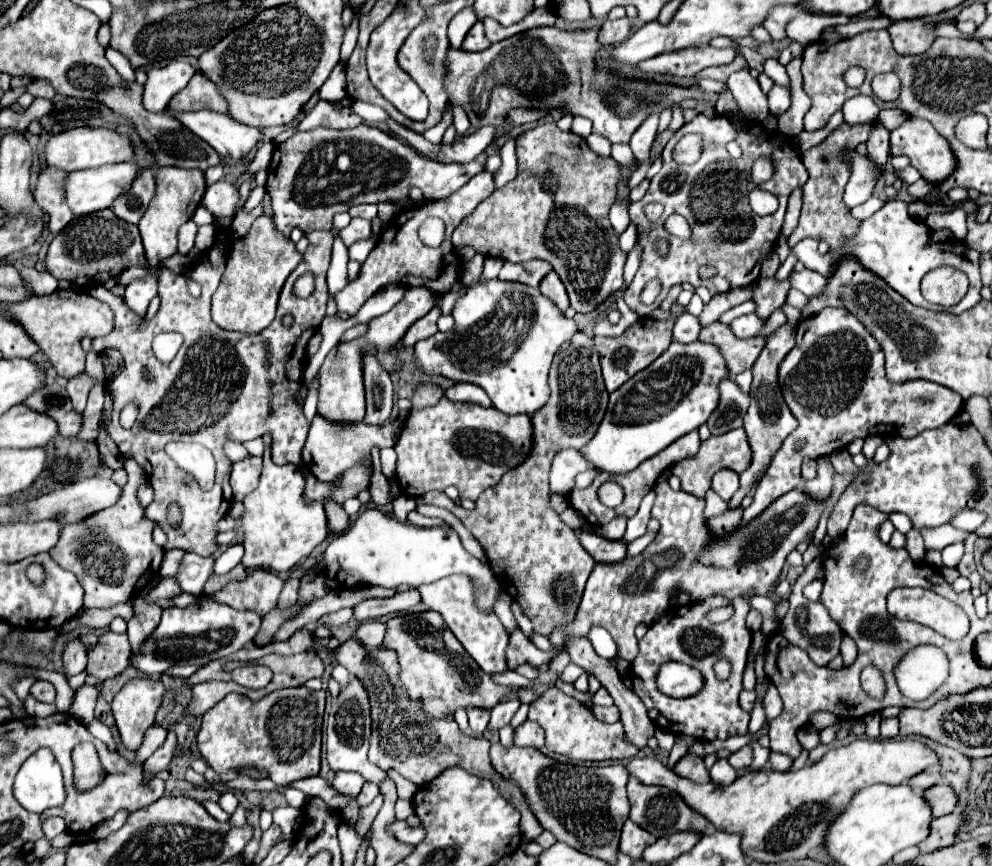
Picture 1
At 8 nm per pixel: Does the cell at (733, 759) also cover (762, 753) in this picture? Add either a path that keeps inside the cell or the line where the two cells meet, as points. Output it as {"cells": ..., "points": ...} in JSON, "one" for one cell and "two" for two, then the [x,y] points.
{"cells":"two","points":[[749,745],[750,748],[752,748],[752,754],[754,754],[754,758],[752,758],[752,766],[750,766],[749,770]]}

